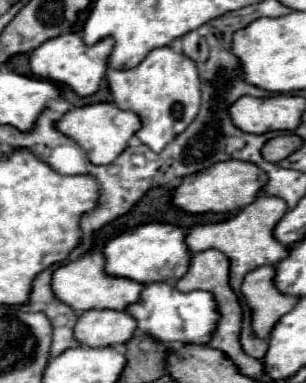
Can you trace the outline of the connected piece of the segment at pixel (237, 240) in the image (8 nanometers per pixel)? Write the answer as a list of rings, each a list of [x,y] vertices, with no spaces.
[[[258,195],[254,203],[246,205],[232,219],[222,221],[222,223],[208,223],[208,225],[194,227],[186,235],[186,245],[190,247],[192,253],[200,253],[206,249],[222,251],[230,259],[230,285],[234,287],[234,291],[240,293],[240,285],[242,285],[246,273],[250,273],[262,265],[276,265],[282,259],[286,259],[286,255],[290,255],[290,247],[282,245],[274,237],[274,227],[286,215],[286,211],[288,211],[286,201],[282,201],[278,197]]]

